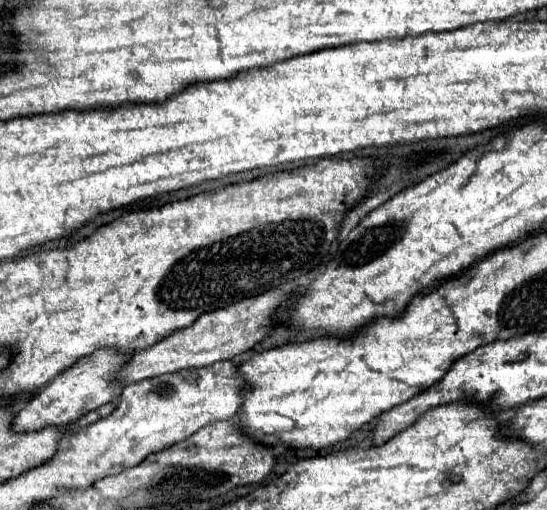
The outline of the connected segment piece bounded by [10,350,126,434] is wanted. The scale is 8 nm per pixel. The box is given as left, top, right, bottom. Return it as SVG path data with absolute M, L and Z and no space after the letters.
M98 350L86 358L80 358L74 366L66 368L62 374L58 374L52 382L48 382L12 420L10 432L24 434L24 432L38 432L44 428L68 428L78 418L88 414L90 410L96 410L98 406L116 400L120 396L122 386L110 384L110 380L116 376L116 372L122 368L122 362L126 360L126 354L114 354L114 350Z

